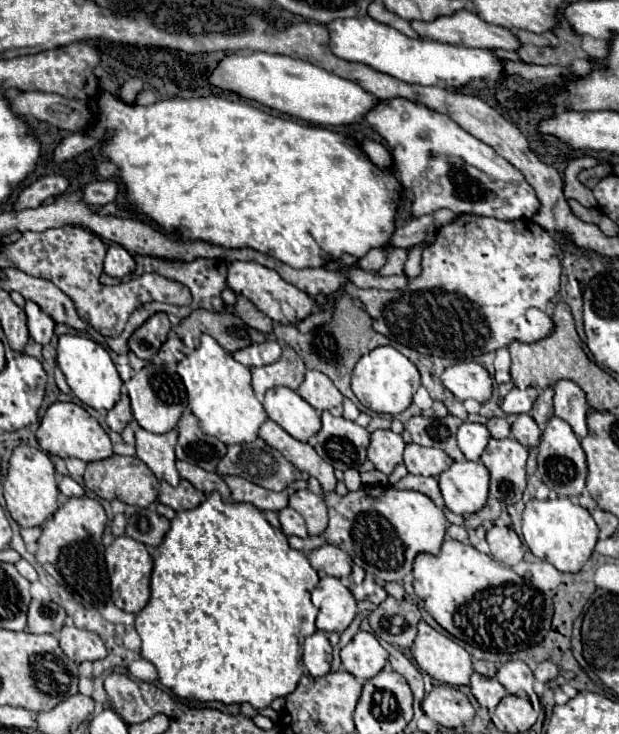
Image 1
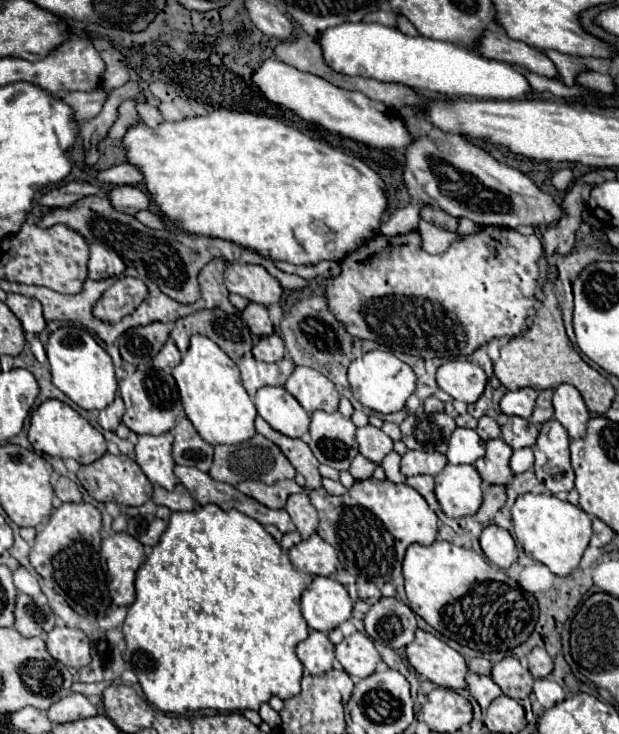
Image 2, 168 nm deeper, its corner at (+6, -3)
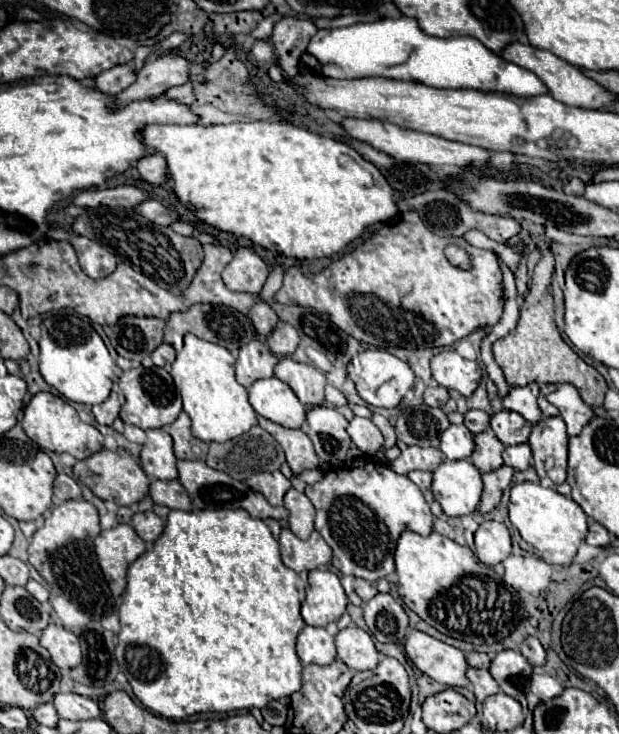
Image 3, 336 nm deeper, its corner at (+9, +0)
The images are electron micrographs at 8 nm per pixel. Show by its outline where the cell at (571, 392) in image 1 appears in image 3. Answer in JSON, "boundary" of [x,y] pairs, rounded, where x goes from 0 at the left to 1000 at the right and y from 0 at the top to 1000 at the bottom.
{"boundary":[[[910,522],[900,533],[887,535],[887,549],[903,557],[916,579],[916,593],[935,593],[935,587],[961,568],[958,557],[939,544],[935,533],[922,522]]]}

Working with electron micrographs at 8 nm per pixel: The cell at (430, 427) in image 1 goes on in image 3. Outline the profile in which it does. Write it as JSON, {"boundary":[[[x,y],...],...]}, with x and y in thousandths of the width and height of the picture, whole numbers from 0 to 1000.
{"boundary":[[[690,552],[654,557],[638,579],[641,598],[654,606],[674,609],[709,609],[712,590],[725,582],[725,571],[712,557]]]}

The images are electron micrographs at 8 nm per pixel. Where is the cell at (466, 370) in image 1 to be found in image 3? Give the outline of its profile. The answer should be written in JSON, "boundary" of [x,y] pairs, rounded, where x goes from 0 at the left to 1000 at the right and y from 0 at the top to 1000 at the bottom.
{"boundary":[[[716,478],[696,489],[700,516],[719,527],[735,530],[748,541],[764,538],[777,519],[777,503],[767,492],[748,489],[735,478]]]}

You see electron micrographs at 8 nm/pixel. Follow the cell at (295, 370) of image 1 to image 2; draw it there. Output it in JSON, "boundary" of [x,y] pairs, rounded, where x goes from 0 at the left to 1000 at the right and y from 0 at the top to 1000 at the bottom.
{"boundary":[[[394,482],[384,493],[388,510],[391,510],[391,523],[404,540],[414,537],[417,529],[423,526],[456,526],[475,504],[475,493],[468,488],[456,488],[452,493],[433,496],[407,482]]]}

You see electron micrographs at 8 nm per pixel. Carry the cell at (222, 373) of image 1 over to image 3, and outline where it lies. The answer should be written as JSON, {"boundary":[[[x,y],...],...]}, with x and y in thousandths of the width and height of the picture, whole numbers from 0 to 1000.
{"boundary":[[[299,456],[299,470],[276,497],[276,514],[296,541],[296,560],[312,574],[312,593],[325,601],[370,601],[415,579],[415,563],[399,544],[399,530],[380,519],[380,486],[338,465]]]}

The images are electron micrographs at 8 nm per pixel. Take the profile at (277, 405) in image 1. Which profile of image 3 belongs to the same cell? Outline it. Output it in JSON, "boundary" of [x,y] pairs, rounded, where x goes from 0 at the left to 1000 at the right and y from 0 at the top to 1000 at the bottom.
{"boundary":[[[447,514],[412,519],[402,527],[402,549],[422,568],[457,582],[483,584],[493,576],[496,557],[486,552],[470,527]]]}

